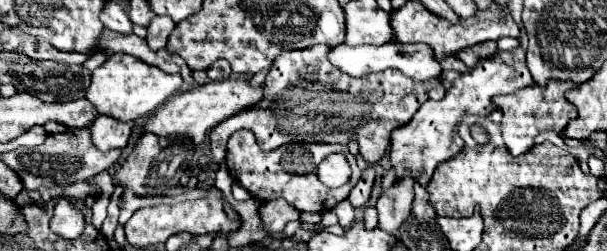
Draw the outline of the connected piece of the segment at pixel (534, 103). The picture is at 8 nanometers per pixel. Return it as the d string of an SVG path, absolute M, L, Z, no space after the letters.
M551 80L545 88L533 84L533 86L527 86L527 90L517 90L507 96L493 97L493 102L503 110L501 132L503 132L505 144L513 156L529 152L529 148L533 146L533 140L539 132L545 132L545 130L561 132L569 124L569 120L577 118L575 106L571 106L564 96L565 91L574 87L576 84L571 80Z

